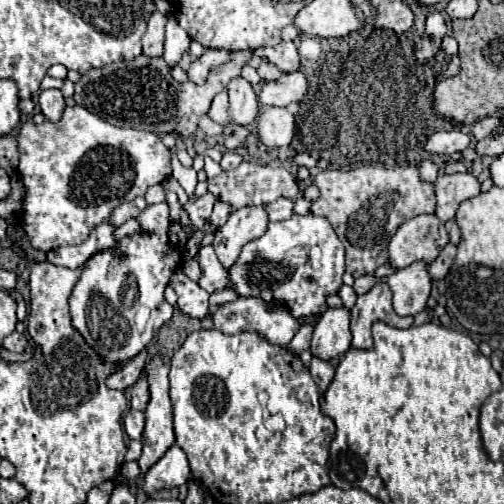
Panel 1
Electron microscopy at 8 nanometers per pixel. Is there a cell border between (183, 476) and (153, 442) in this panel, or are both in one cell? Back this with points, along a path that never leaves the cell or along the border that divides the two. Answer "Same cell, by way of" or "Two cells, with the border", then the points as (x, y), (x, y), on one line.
Two cells, with the border (141, 478), (176, 443)

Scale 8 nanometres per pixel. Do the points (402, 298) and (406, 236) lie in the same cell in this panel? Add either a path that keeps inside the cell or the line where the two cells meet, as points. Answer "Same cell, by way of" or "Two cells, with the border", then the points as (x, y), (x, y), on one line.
Two cells, with the border (397, 269), (407, 268), (407, 266), (410, 266), (411, 264), (413, 264), (413, 262), (418, 261), (426, 262), (428, 265)

